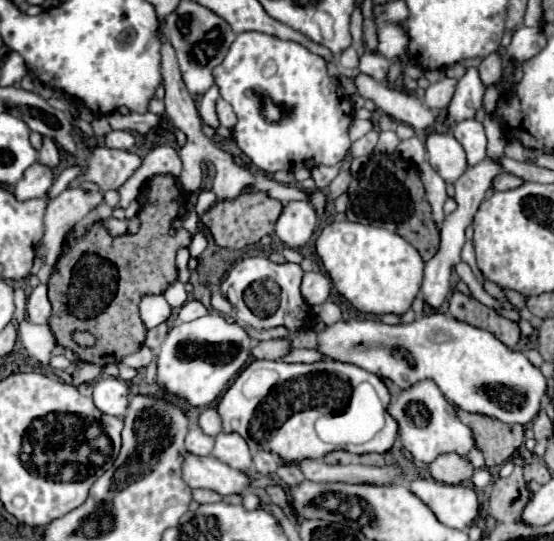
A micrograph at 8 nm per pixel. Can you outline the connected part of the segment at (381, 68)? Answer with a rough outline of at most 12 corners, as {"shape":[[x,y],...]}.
{"shape":[[365,51],[359,71],[377,81],[387,79],[391,61],[383,55]]}

